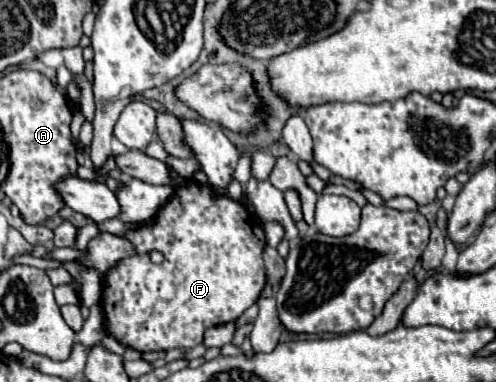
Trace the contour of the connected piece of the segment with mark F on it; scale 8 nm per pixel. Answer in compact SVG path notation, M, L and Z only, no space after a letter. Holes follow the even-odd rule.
M187 179L185 185L177 185L173 197L157 211L151 223L129 229L123 237L135 247L135 255L119 259L105 271L99 303L105 317L105 333L117 337L117 341L125 347L139 353L193 349L203 343L203 333L209 327L237 321L237 317L241 317L241 313L259 299L261 289L265 287L265 267L261 255L267 243L261 219L243 203L215 193L209 183L203 185ZM153 249L165 255L161 265L153 265L149 261L147 253Z

